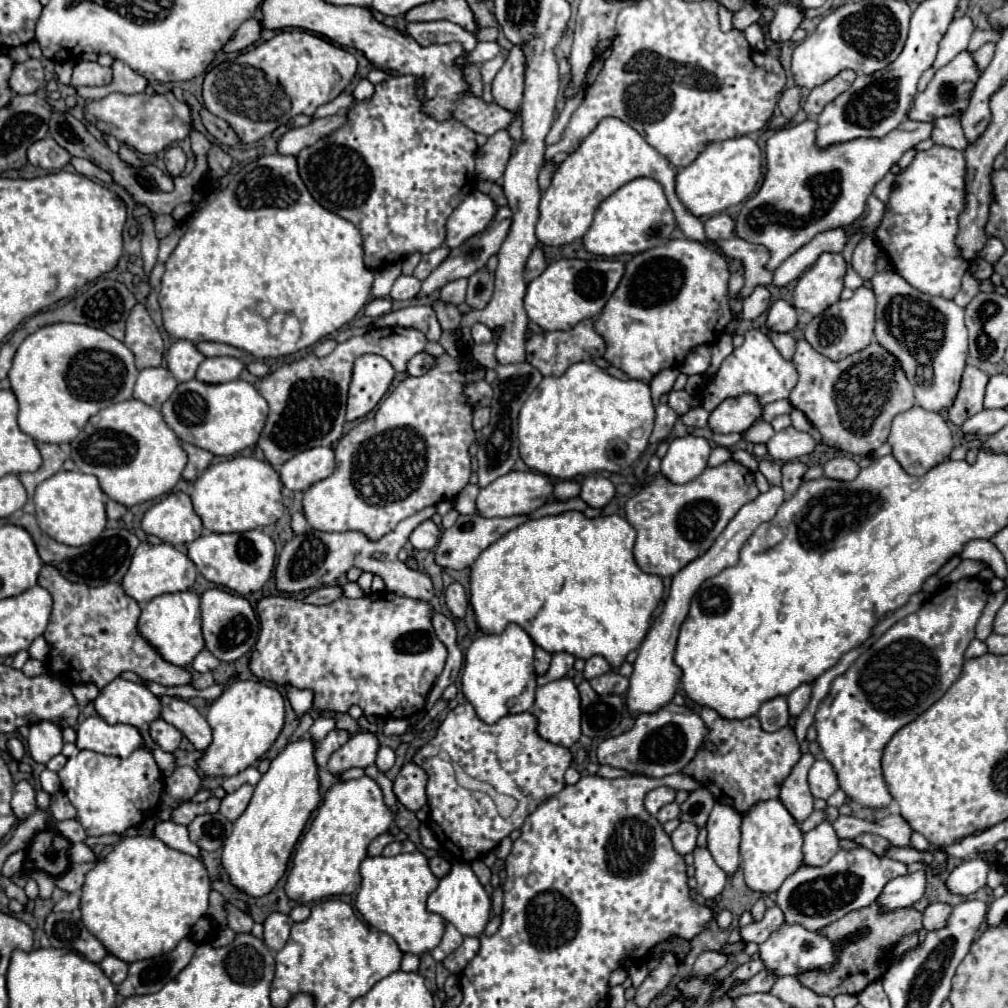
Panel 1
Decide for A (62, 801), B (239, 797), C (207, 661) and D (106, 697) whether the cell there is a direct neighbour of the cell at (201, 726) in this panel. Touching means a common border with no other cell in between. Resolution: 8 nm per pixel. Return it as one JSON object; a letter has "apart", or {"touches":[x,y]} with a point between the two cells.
{"A":"apart","B":"apart","C":"apart","D":{"touches":[161,706]}}

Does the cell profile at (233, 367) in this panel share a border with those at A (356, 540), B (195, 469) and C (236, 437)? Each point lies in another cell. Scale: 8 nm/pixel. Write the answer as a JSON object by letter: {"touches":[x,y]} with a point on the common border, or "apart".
{"A":"apart","B":"apart","C":{"touches":[216,383]}}

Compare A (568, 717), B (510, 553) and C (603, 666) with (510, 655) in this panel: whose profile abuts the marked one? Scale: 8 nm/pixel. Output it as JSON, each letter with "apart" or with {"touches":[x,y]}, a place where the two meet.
{"A":{"touches":[534,697]},"B":{"touches":[515,624]},"C":"apart"}

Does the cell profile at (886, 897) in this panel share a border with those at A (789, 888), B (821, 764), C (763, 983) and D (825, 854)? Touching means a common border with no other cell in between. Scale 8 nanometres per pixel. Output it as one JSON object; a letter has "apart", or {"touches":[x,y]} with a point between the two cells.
{"A":{"touches":[887,882]},"B":"apart","C":"apart","D":"apart"}

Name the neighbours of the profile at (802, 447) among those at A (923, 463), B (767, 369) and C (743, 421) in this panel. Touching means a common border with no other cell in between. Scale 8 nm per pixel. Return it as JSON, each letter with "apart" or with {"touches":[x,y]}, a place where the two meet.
{"A":"apart","B":"apart","C":"apart"}

